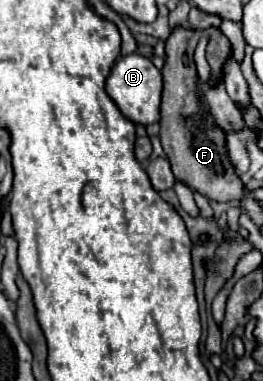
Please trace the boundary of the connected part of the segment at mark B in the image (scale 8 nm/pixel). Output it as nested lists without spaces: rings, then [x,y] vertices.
[[[129,54],[121,56],[109,78],[107,78],[107,94],[113,98],[113,102],[119,106],[119,110],[135,124],[149,126],[159,120],[159,104],[161,104],[161,92],[163,92],[163,76],[155,68],[155,64],[143,56],[143,54]]]

